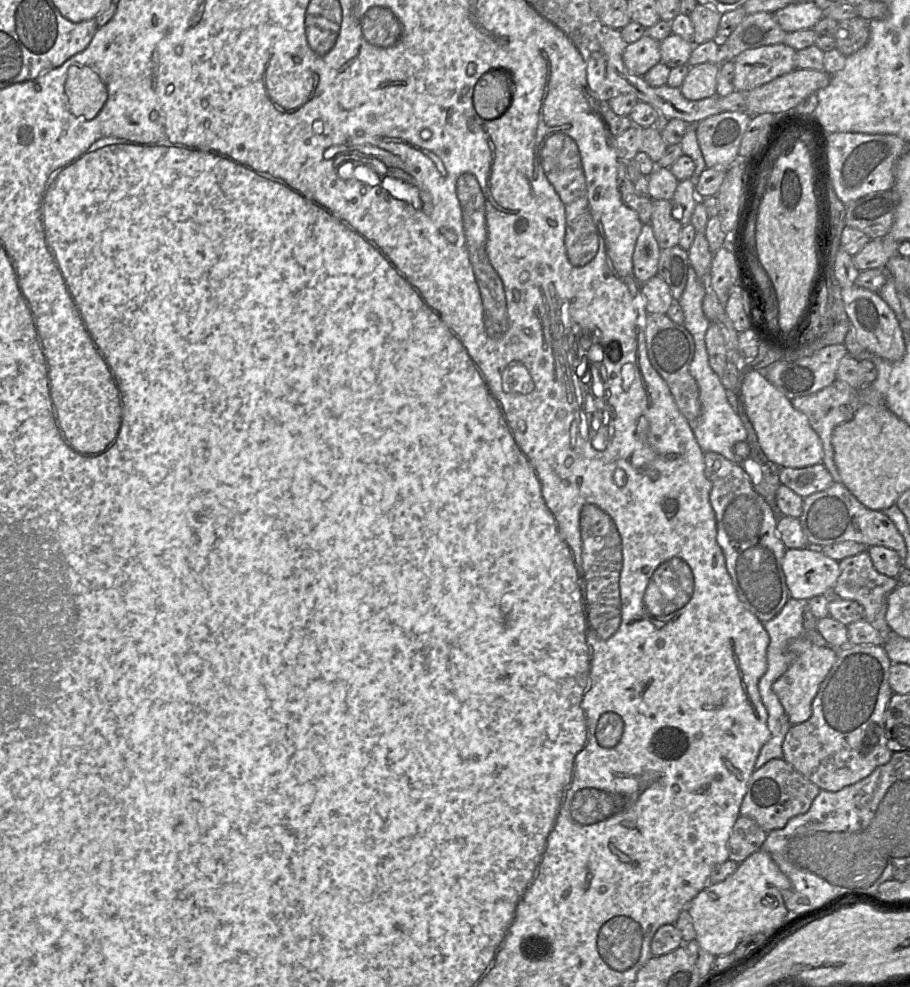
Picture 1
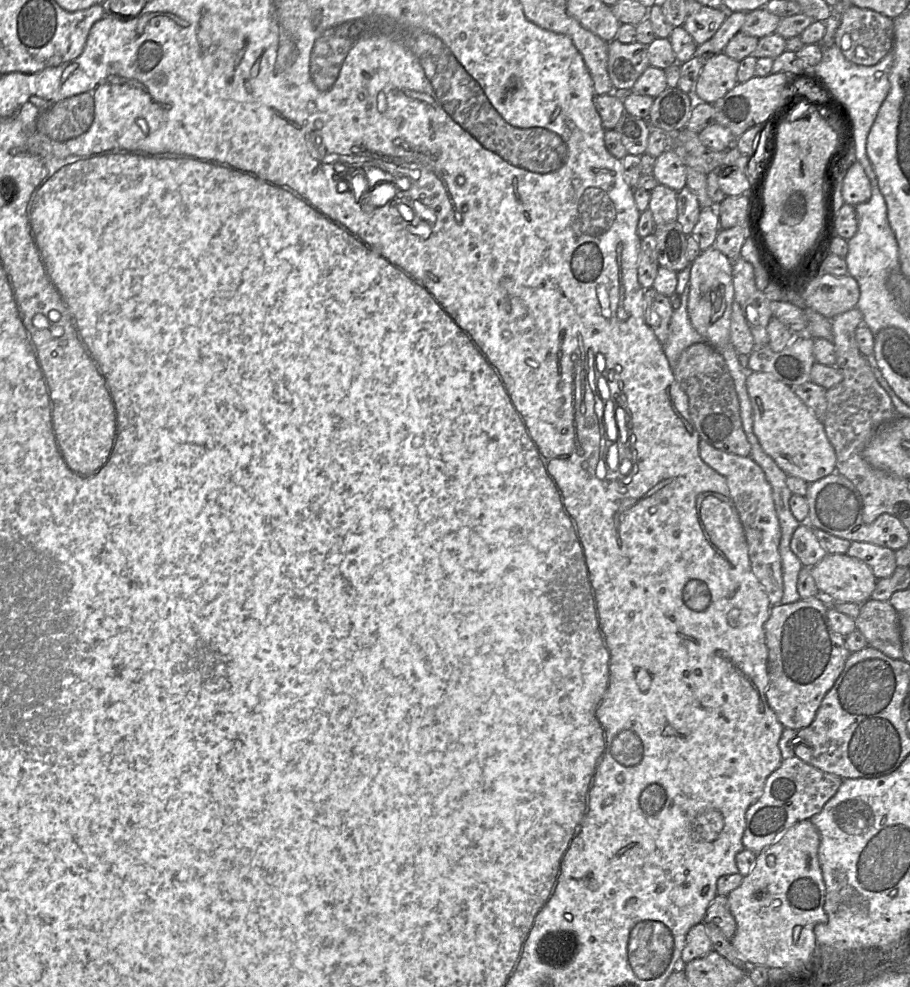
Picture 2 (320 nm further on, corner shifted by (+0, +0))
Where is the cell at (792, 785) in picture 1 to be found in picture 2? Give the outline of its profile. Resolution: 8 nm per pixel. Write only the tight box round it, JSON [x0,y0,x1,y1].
[742,756,842,854]

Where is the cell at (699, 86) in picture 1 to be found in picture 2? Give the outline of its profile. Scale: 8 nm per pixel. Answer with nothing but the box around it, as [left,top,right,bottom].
[694,52,739,104]

